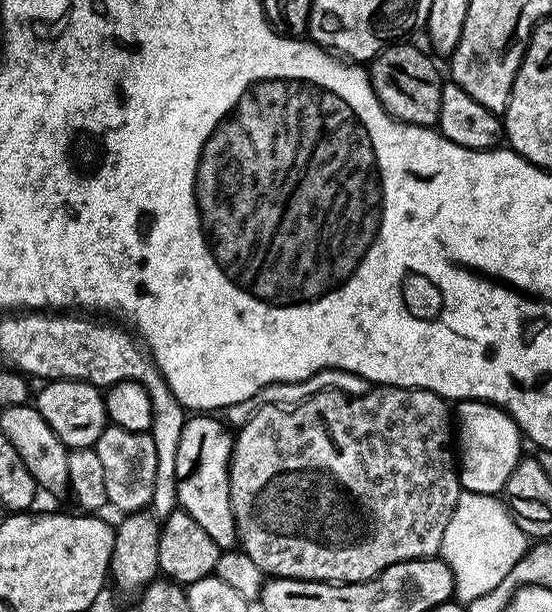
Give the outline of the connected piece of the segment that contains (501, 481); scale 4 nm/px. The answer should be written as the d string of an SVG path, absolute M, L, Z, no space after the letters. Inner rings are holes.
M461 399L454 407L454 439L458 444L458 470L461 488L483 495L499 496L503 492L506 481L510 481L510 473L514 473L514 469L522 458L520 426L508 416L507 411L502 407L496 407L493 403L483 403L481 399Z

